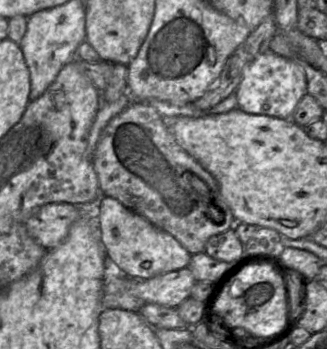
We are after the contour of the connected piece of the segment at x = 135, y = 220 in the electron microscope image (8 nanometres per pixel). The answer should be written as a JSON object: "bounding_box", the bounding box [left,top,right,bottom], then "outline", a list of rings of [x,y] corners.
{"bounding_box":[98,196,192,279],"outline":[[[101,196],[98,201],[98,222],[106,255],[132,279],[148,279],[189,265],[192,254],[171,234],[158,228],[117,199]]]}

